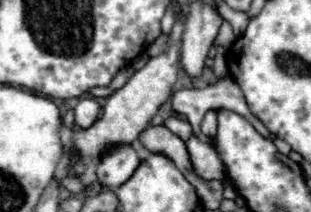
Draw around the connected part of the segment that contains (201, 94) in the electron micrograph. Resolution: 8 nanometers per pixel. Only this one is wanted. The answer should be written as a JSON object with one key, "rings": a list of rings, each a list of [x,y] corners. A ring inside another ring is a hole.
{"rings":[[[232,78],[220,80],[214,86],[206,86],[204,90],[180,90],[172,96],[172,106],[178,114],[184,114],[188,118],[188,122],[192,124],[192,130],[196,136],[200,136],[200,122],[204,118],[204,114],[208,110],[232,110],[240,116],[244,116],[248,122],[252,122],[252,126],[266,138],[270,138],[270,132],[266,130],[266,126],[250,112],[242,90],[238,88],[238,84]]]}

